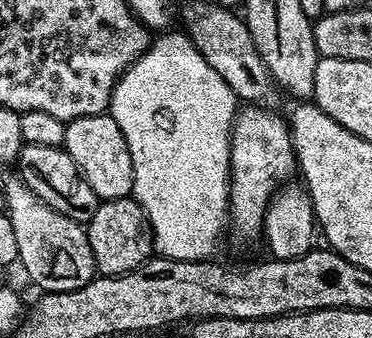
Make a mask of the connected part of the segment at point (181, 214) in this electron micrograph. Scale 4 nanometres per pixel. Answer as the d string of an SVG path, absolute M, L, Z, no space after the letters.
M162 32L151 41L149 48L135 60L130 67L125 70L118 83L114 86L114 91L110 97L110 117L120 124L120 132L124 132L124 140L128 140L128 152L132 152L132 172L134 173L134 193L132 195L135 202L144 208L144 212L150 221L150 227L154 233L154 254L171 258L172 260L192 260L201 262L209 259L210 254L218 246L218 237L222 234L222 229L227 229L230 216L230 128L234 124L234 116L240 109L238 97L224 84L224 76L216 73L204 60L194 46L193 41L185 33L170 34Z

